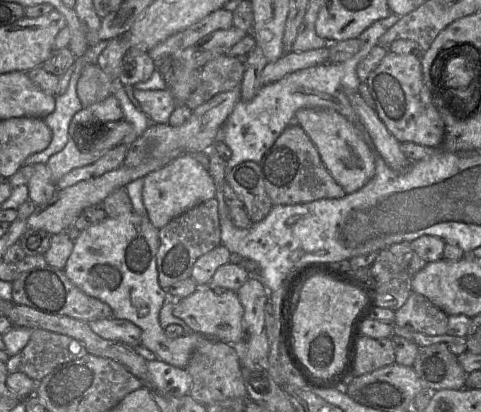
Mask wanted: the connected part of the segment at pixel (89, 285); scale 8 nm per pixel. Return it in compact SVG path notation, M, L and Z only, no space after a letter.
M132 211L115 218L107 217L101 223L81 231L74 242L64 272L85 294L108 304L112 309L113 318L125 319L138 326L142 331L140 345L149 349L157 359L174 367L185 369L195 347L203 338L207 337L200 333L191 333L176 338L169 338L165 335L159 322L160 310L166 299L166 290L160 286L158 281L159 244L159 229L153 226L148 216L140 216Z

